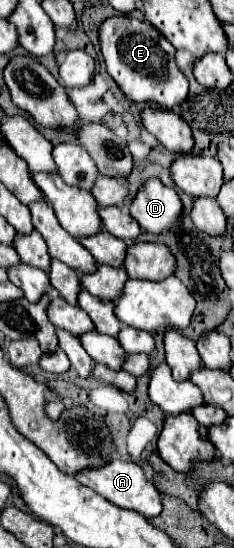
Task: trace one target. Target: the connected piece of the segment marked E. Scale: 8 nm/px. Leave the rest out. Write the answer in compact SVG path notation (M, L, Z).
M114 16L100 24L98 36L106 70L126 98L134 102L152 102L158 108L172 108L186 100L188 80L174 62L176 50L154 26L130 16Z

